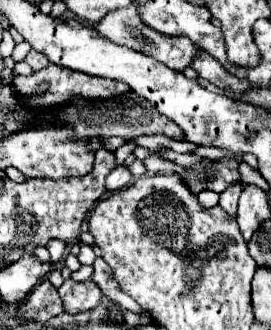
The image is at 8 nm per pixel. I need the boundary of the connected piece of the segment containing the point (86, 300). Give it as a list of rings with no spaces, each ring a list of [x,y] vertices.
[[[65,280],[63,286],[59,288],[59,296],[63,300],[63,308],[69,314],[79,314],[93,310],[101,304],[101,290],[93,280],[87,282],[75,282],[75,280]]]

